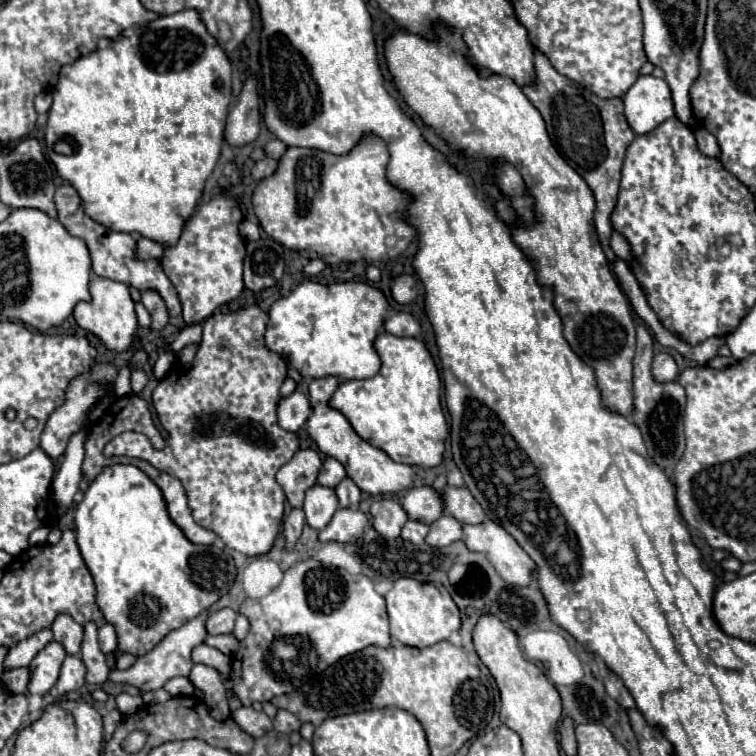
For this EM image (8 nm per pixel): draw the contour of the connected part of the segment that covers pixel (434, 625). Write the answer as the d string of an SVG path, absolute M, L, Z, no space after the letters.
M401 577L395 581L393 589L385 595L391 637L409 647L429 647L439 641L445 641L453 631L461 627L461 615L451 595L443 585L421 583L411 577Z

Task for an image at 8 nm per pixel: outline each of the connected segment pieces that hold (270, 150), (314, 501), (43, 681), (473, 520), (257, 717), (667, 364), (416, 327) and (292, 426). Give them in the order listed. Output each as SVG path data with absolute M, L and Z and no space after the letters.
M273 139L265 145L264 150L268 157L278 161L286 151L286 148L286 145L282 141Z
M315 483L311 489L307 489L303 511L307 517L307 525L311 525L313 529L321 531L331 521L337 507L339 507L339 499L337 499L335 489L323 487L319 483Z
M51 641L45 649L41 649L35 659L29 665L31 671L31 681L29 681L29 693L39 693L45 695L49 689L57 683L61 663L65 659L65 649L57 641Z
M447 485L441 491L441 495L445 499L445 513L453 515L457 521L467 523L467 525L479 525L485 521L485 513L469 489L465 487L457 489L457 487Z
M239 707L231 709L231 719L251 737L263 737L267 731L273 729L271 719L263 711L255 711L253 707Z
M659 353L659 355L655 355L655 359L653 359L651 373L653 373L655 381L673 381L673 379L677 377L679 369L677 369L677 365L675 365L675 361L673 361L671 355Z
M397 311L385 319L385 331L391 335L411 335L417 337L421 333L419 321L407 313L407 311Z
M299 389L279 399L277 417L279 417L279 425L287 431L297 431L307 421L309 413L311 413L311 407L307 403L307 397Z

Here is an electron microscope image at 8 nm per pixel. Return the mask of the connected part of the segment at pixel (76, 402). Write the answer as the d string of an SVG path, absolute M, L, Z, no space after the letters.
M97 363L97 365L93 365L87 373L79 375L79 377L75 377L75 379L71 381L71 385L69 385L69 389L67 389L67 399L65 399L65 403L63 403L59 409L55 409L55 413L49 417L49 421L47 421L47 425L45 425L43 433L41 433L41 449L43 449L51 459L57 459L57 457L63 455L63 451L65 451L65 447L67 447L67 445L65 445L65 439L69 439L75 431L79 431L79 429L83 427L89 409L91 409L105 393L111 391L111 387L113 387L113 383L115 383L115 377L117 377L117 371L113 369L113 365L109 365L109 363Z

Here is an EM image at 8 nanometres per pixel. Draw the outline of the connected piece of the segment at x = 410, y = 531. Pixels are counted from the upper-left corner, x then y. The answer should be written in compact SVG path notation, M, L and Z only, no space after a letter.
M407 521L407 525L401 531L403 541L411 541L411 543L423 543L425 535L429 533L429 527L423 525L421 521Z

